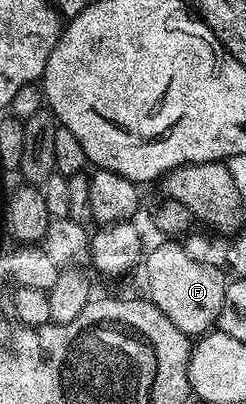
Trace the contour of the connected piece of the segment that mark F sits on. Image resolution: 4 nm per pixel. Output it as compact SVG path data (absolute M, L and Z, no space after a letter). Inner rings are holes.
M161 242L143 259L145 275L149 278L148 298L168 317L171 325L187 336L200 337L214 330L223 309L226 272L220 267L199 264L194 258L187 257L180 242Z

